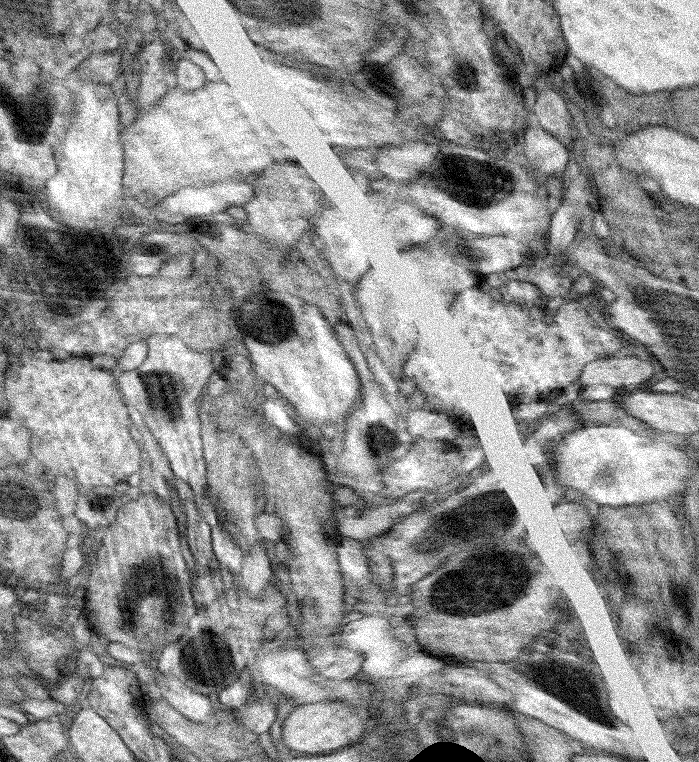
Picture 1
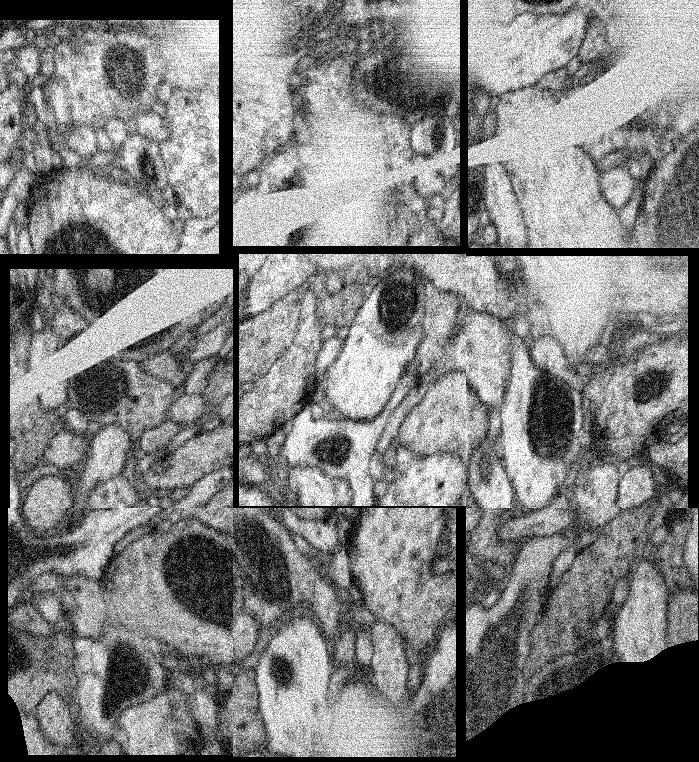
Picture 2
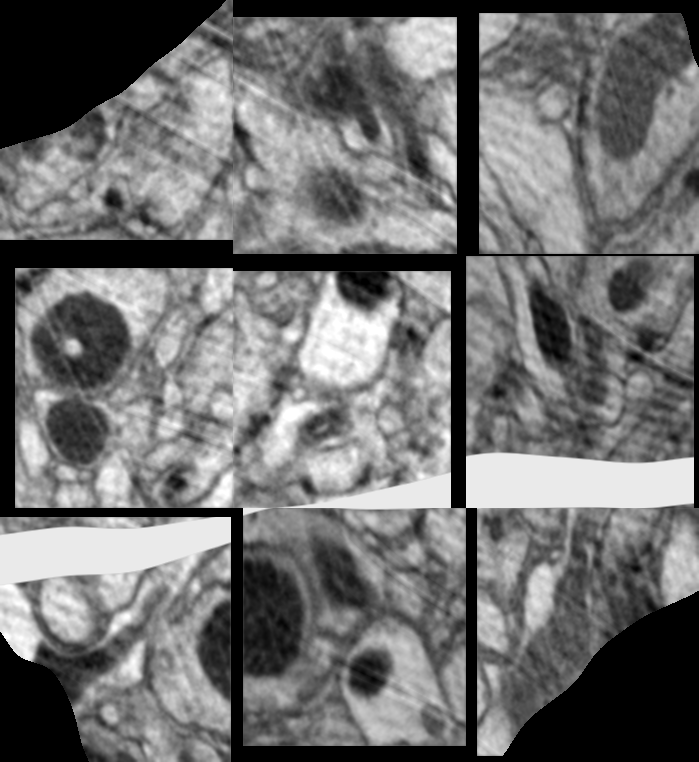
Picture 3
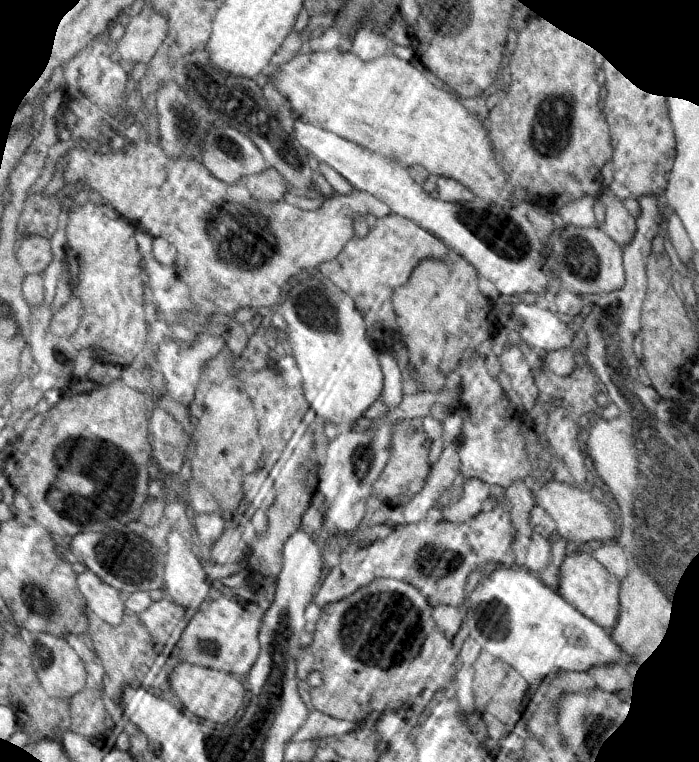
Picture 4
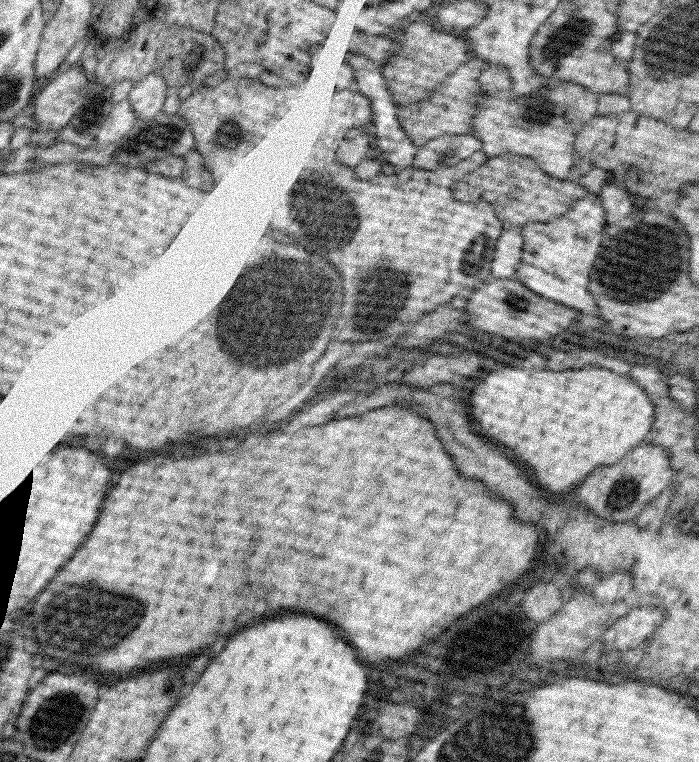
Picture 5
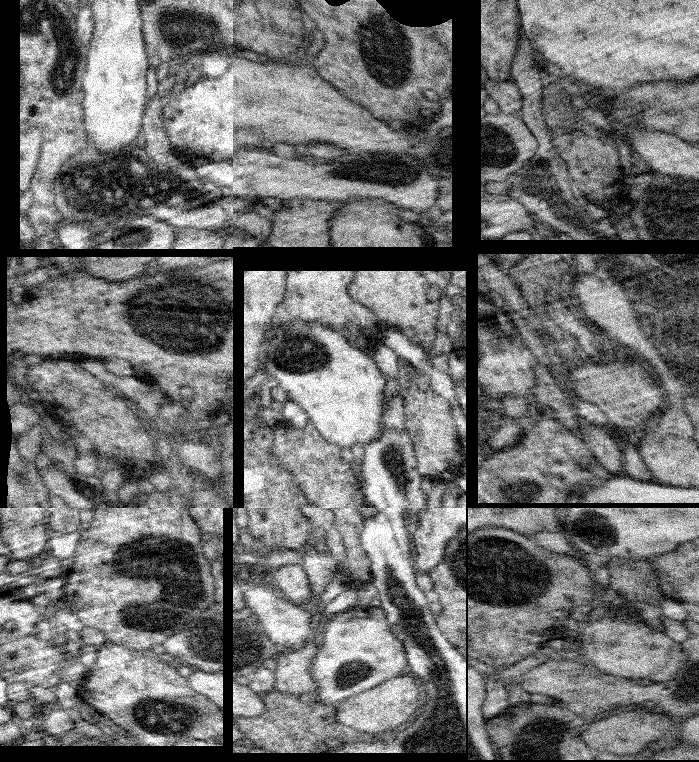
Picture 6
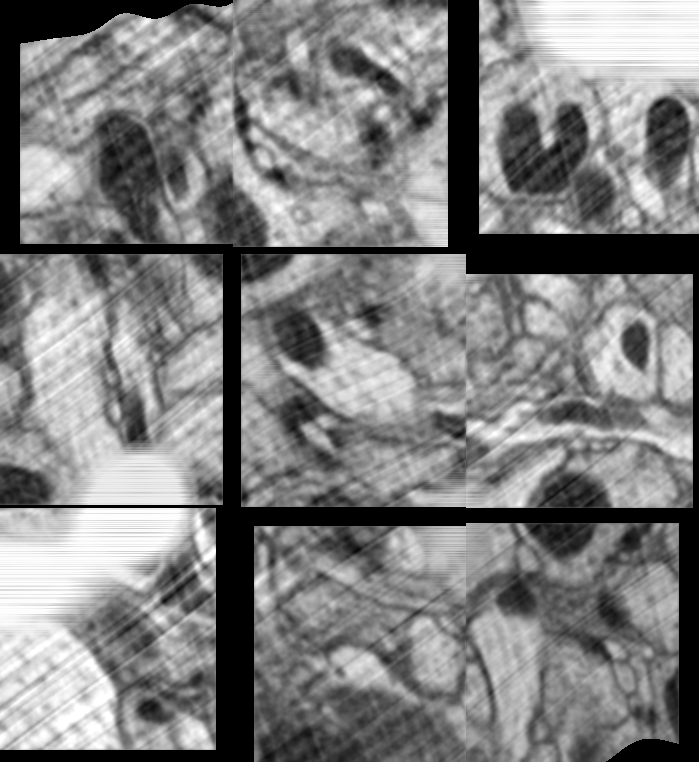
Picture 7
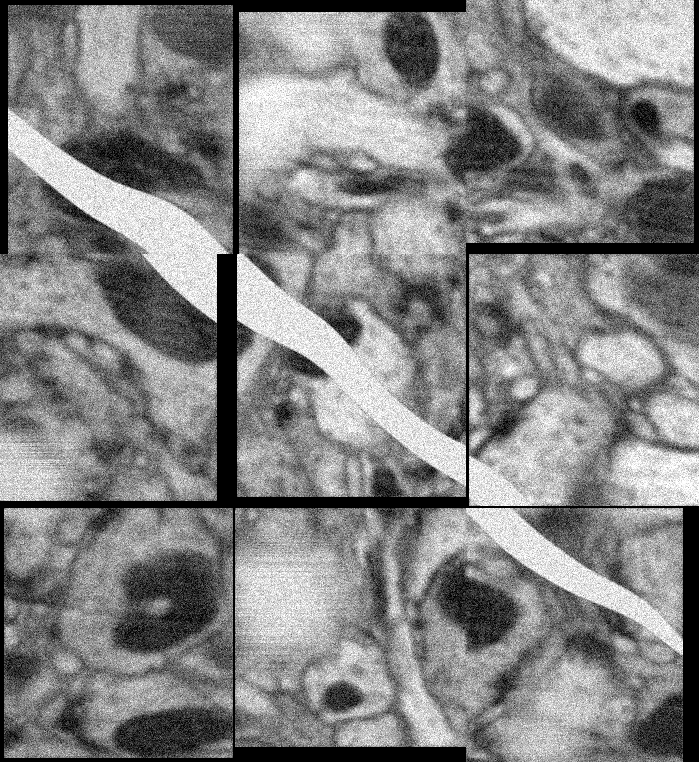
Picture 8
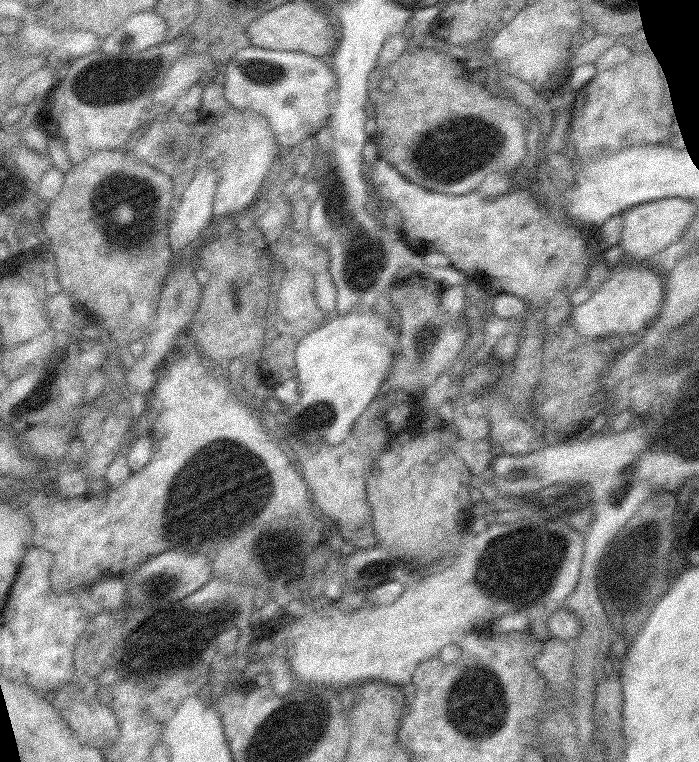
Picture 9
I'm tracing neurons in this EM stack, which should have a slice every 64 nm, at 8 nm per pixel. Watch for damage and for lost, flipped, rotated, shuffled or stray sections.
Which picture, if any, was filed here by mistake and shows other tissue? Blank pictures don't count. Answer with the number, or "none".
5

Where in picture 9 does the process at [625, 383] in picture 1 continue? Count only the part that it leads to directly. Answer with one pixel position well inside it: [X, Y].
[631, 298]

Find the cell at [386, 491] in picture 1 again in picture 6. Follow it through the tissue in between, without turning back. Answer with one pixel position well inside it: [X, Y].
[429, 420]

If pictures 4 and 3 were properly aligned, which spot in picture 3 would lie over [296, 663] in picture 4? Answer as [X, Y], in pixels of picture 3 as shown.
[156, 633]

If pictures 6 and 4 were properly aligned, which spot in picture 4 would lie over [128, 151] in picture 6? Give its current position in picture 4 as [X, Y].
[248, 72]

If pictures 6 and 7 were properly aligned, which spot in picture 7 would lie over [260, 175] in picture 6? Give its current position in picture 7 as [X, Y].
[132, 351]

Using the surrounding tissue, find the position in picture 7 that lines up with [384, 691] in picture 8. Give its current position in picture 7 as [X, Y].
[641, 394]

